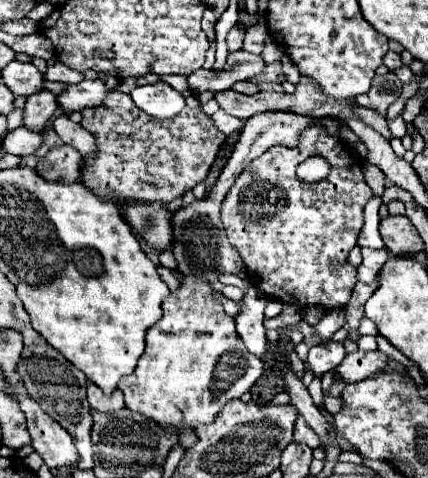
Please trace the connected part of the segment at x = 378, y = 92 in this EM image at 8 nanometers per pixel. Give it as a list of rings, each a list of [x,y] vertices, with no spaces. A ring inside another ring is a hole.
[[[393,72],[375,76],[371,82],[371,90],[363,96],[357,96],[355,102],[363,108],[371,108],[381,116],[385,116],[387,108],[401,96],[401,86],[403,86],[401,80]]]

